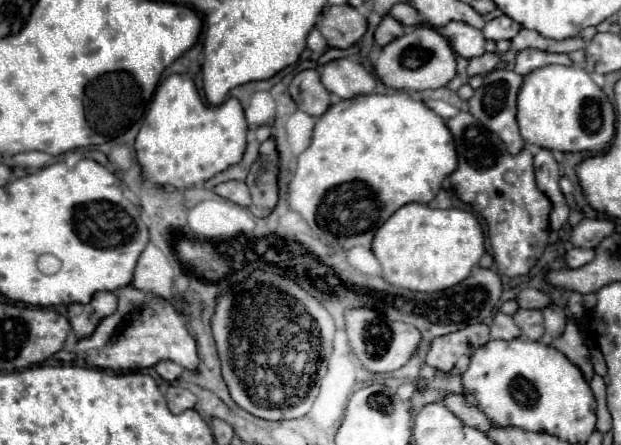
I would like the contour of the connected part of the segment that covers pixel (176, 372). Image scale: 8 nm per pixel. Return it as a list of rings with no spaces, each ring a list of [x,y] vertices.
[[[169,360],[159,362],[159,364],[155,366],[155,370],[157,370],[157,374],[159,374],[163,380],[167,380],[167,382],[177,382],[179,376],[181,376],[181,372],[183,372],[183,368],[181,368],[179,364],[169,362]]]

